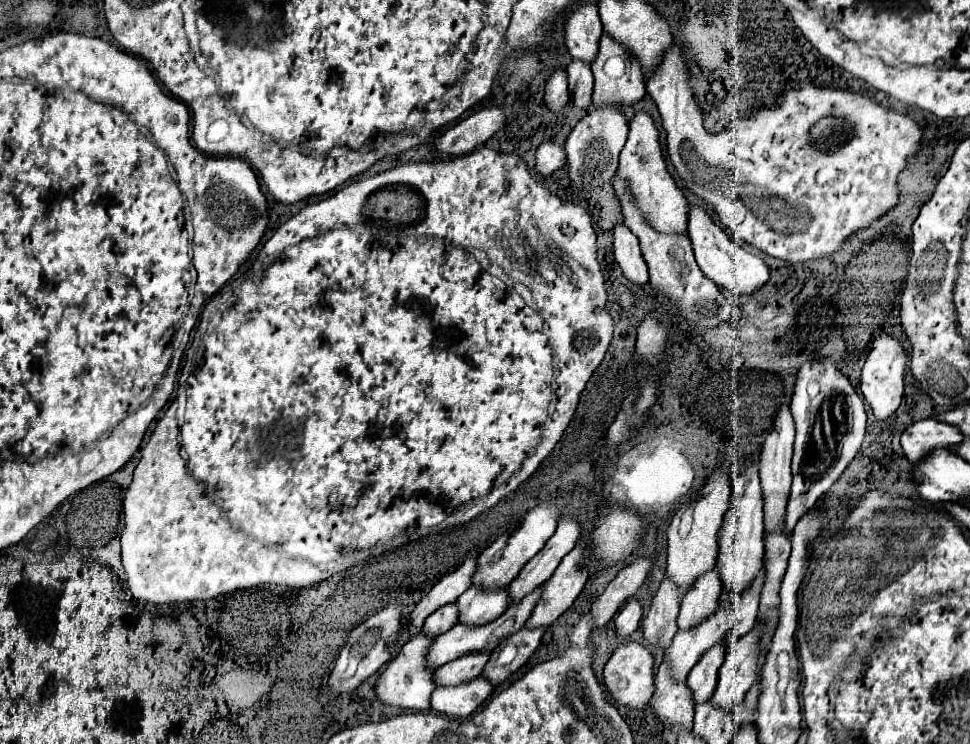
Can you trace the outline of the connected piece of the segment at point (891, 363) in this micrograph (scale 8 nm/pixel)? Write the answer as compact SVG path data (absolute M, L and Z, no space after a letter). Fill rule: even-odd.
M883 334L883 336L873 340L873 348L867 354L863 374L861 374L861 392L863 392L863 396L867 400L867 404L871 406L873 414L875 414L875 420L885 422L899 408L901 398L903 398L905 364L907 364L907 350L903 348L903 344L899 340L895 340L889 334Z

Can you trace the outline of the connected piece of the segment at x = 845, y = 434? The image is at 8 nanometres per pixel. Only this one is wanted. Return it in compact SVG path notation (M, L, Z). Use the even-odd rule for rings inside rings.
M829 358L819 362L805 362L799 370L795 394L791 400L791 414L795 422L793 444L793 486L785 514L785 530L791 534L799 518L813 508L821 494L841 476L841 472L855 458L865 436L865 404L853 390L851 382L833 366Z

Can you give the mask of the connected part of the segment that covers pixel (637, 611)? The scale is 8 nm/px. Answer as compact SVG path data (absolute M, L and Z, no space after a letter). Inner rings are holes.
M629 600L617 614L615 618L615 628L617 628L617 636L625 638L629 636L633 630L637 630L641 622L641 602L637 600Z

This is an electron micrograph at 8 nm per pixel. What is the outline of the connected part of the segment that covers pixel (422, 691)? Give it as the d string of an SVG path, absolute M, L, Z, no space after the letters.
M419 634L413 640L409 640L401 652L387 664L387 668L383 670L383 674L379 676L377 684L375 684L375 696L379 702L387 704L387 706L397 706L397 708L409 708L409 710L429 710L429 700L431 700L431 692L435 690L433 684L433 670L425 668L425 650L429 648L429 644L433 642L433 638Z

